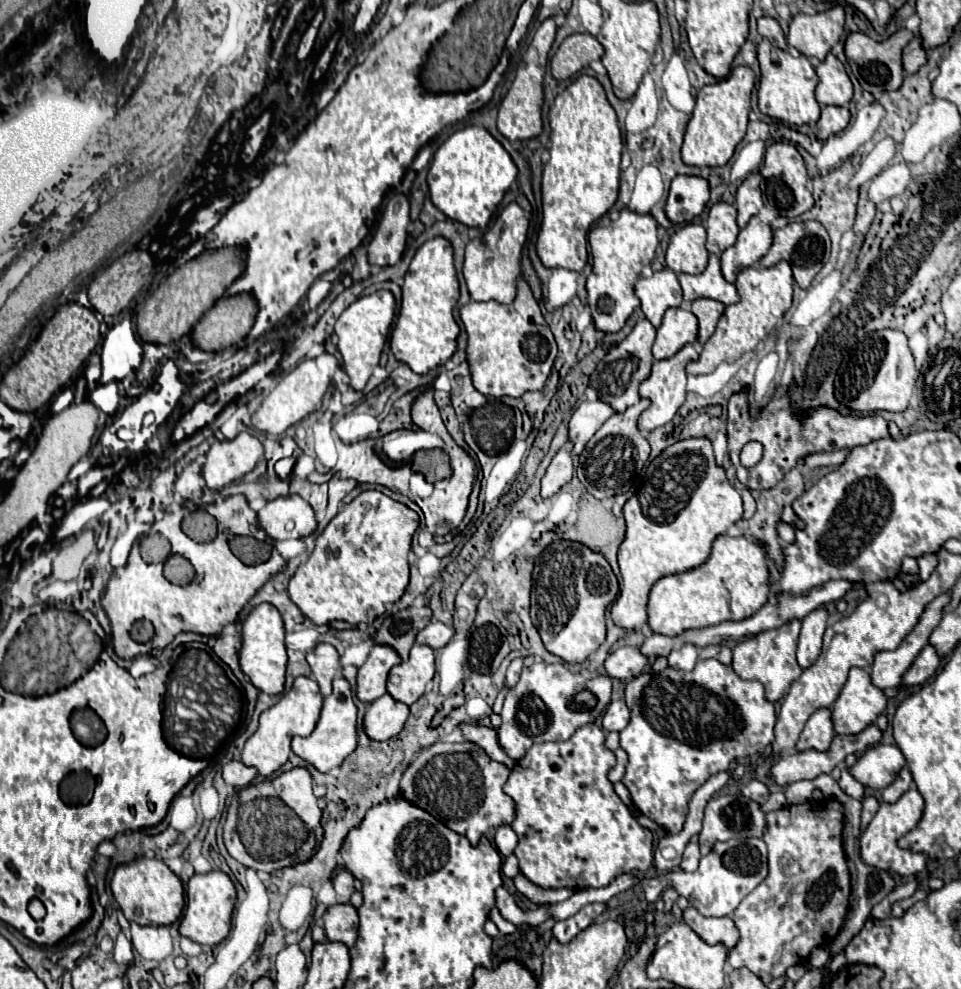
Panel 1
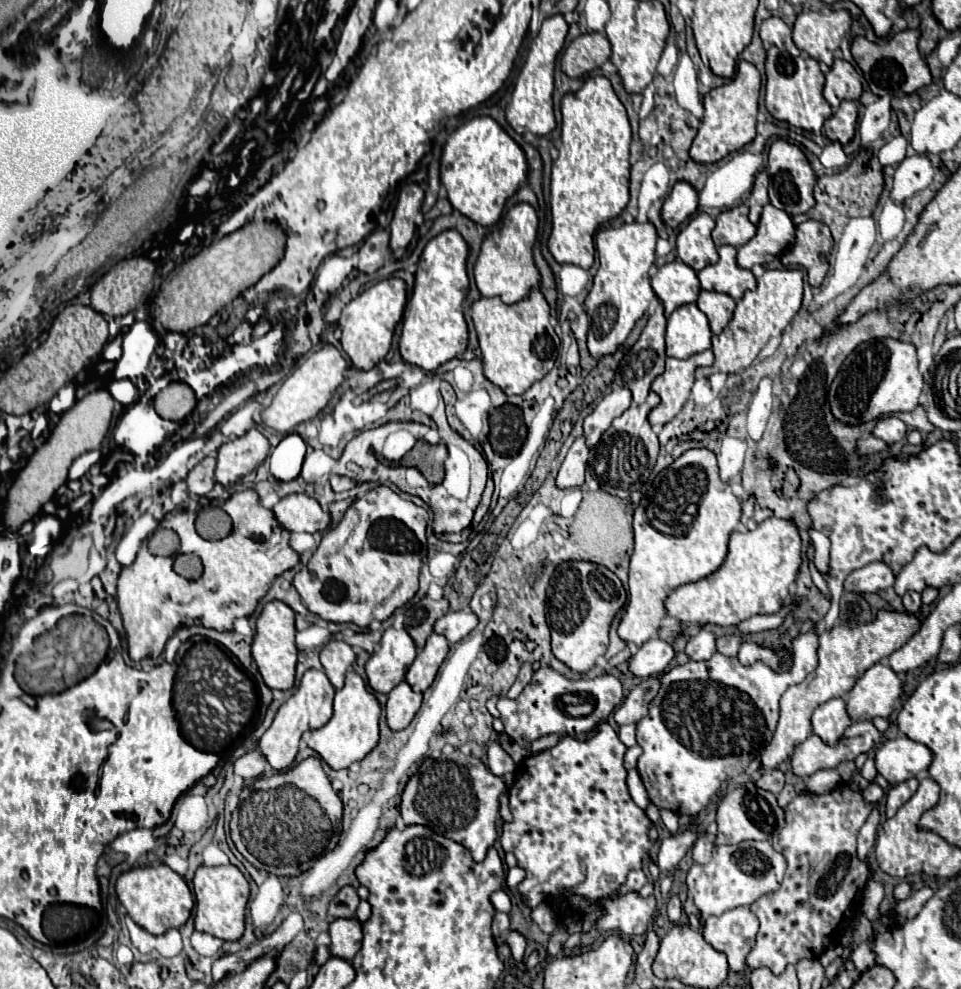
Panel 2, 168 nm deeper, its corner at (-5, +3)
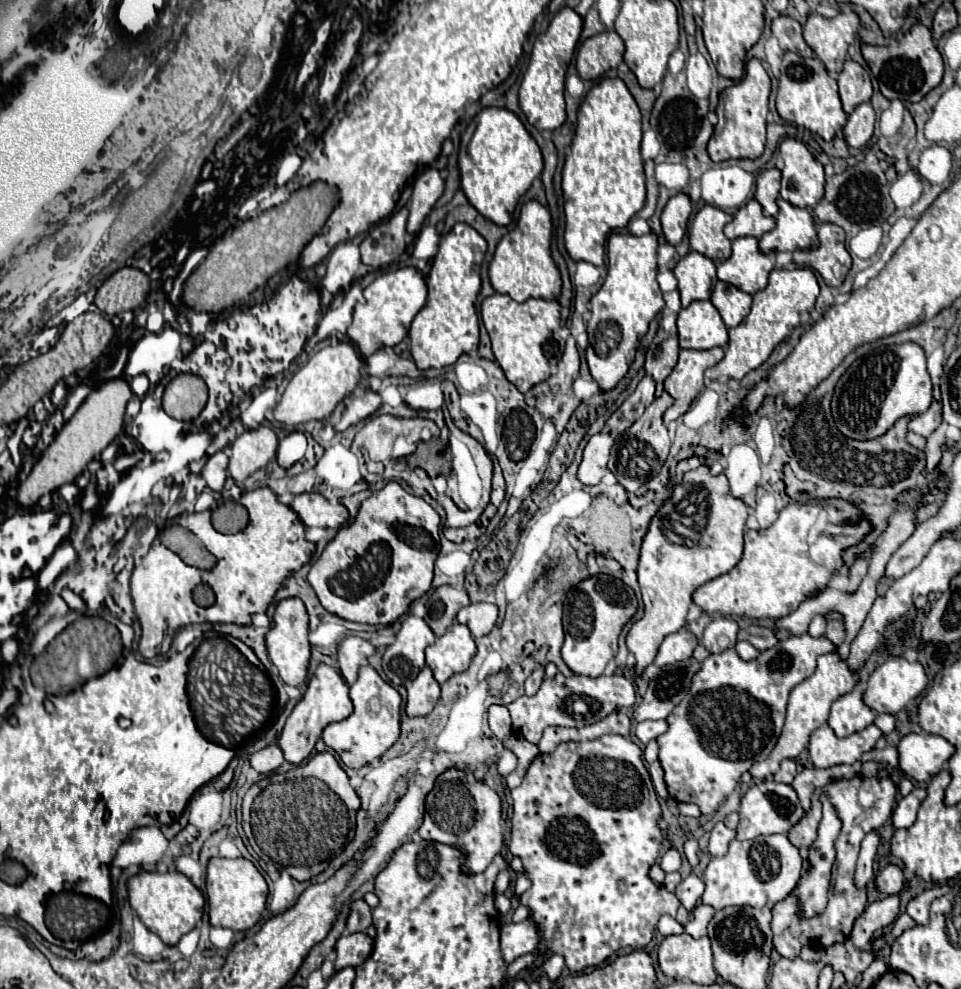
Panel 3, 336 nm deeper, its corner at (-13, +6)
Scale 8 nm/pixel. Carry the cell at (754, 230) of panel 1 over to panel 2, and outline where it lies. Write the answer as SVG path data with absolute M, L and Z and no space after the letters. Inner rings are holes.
M765 204L757 234L737 250L739 268L749 270L755 264L767 264L781 256L793 244L793 230L795 226L783 210Z

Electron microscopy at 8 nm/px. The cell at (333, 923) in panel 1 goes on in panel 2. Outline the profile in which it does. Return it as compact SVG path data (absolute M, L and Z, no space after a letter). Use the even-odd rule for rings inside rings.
M335 918L329 926L329 934L331 934L331 954L345 958L345 960L353 960L353 956L359 952L361 948L361 922L357 918Z

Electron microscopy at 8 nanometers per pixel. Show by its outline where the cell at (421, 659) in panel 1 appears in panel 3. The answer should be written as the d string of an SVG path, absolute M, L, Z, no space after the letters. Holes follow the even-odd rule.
M453 623L445 635L437 637L437 641L425 649L427 665L433 669L433 677L439 683L445 683L455 673L463 673L475 653L475 639L463 623Z

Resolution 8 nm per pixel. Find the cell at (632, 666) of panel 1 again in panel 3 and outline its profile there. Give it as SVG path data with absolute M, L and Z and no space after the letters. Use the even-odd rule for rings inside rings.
M687 629L665 637L665 641L659 647L655 665L663 667L663 665L669 665L669 663L679 663L679 661L689 659L693 655L693 649L697 647L697 643L699 643L699 639Z

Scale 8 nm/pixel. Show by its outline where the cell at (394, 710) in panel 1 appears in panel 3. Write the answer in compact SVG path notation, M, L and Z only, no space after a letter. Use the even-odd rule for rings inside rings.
M423 667L417 679L407 687L407 715L409 717L419 717L419 715L429 715L435 707L435 703L441 697L439 683L435 681L433 673L429 667Z

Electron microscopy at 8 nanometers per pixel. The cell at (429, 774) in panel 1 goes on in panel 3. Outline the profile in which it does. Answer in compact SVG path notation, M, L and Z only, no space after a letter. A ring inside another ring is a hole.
M449 769L437 779L435 789L427 795L425 819L419 829L419 835L425 841L437 841L461 849L465 853L467 873L483 873L503 847L501 799L493 789L489 789L487 783L477 781L475 785L469 785L467 775L463 771Z

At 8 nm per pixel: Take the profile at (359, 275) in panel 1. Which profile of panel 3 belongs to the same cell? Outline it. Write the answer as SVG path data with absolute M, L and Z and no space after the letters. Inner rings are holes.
M401 207L399 211L391 213L387 221L375 225L367 231L365 239L361 241L361 261L371 267L381 267L395 261L405 251L405 235L407 235L407 215L409 209Z

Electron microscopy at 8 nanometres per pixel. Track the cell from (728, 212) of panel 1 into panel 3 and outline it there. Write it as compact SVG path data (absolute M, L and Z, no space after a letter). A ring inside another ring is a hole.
M751 199L747 205L743 205L733 221L729 225L725 225L725 235L733 241L737 237L761 237L763 233L771 231L775 227L775 219L763 215L763 209L759 205L759 201Z

